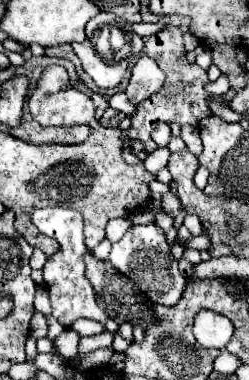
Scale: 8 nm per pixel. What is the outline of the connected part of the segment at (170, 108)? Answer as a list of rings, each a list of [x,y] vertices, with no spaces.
[[[168,26],[166,30],[144,38],[144,42],[146,42],[146,46],[144,46],[144,50],[140,54],[150,56],[160,66],[160,70],[166,74],[166,80],[164,80],[164,86],[156,94],[152,94],[150,98],[142,100],[142,104],[136,106],[136,112],[130,118],[132,124],[130,124],[130,130],[128,130],[128,138],[142,142],[144,152],[150,154],[152,150],[156,150],[156,144],[150,138],[150,132],[158,122],[178,122],[182,126],[184,124],[196,126],[202,118],[210,116],[212,112],[210,112],[210,108],[206,104],[206,98],[210,98],[210,94],[204,90],[206,72],[198,64],[188,64],[180,28]]]

